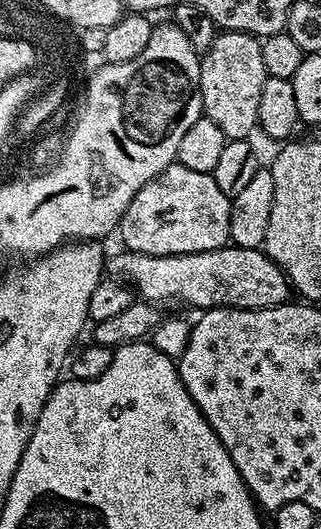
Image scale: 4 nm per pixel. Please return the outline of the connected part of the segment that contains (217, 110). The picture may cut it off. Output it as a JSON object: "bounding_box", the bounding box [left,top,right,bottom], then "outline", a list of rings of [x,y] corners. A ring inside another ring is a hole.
{"bounding_box":[200,30,267,140],"outline":[[[222,30],[215,35],[213,44],[200,56],[200,61],[201,105],[204,118],[215,121],[215,125],[223,129],[226,140],[249,139],[252,131],[258,130],[259,92],[263,89],[263,81],[267,78],[263,65],[261,39],[243,31]]]}

